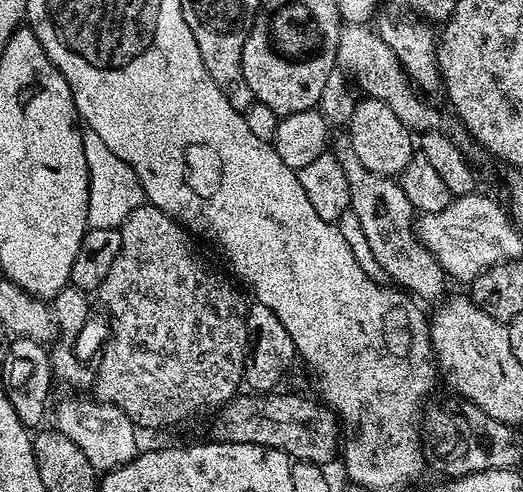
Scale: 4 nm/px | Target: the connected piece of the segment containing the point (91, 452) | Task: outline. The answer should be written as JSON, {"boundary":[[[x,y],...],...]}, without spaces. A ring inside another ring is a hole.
{"boundary":[[[96,398],[90,400],[65,400],[57,408],[55,428],[71,438],[83,450],[84,457],[91,462],[98,473],[110,472],[112,468],[123,466],[139,455],[137,448],[138,429],[133,420],[119,410],[119,406],[108,404]]]}

